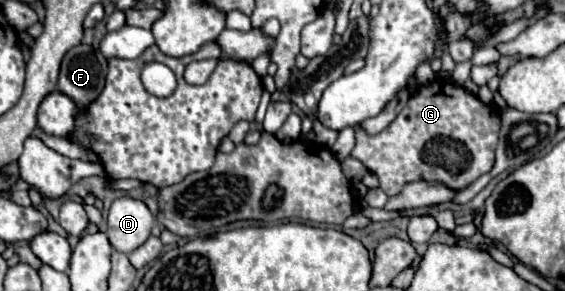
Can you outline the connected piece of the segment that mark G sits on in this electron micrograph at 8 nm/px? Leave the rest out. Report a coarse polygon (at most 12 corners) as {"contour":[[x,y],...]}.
{"contour":[[434,80],[350,156],[388,196],[466,190],[492,170],[500,116]]}

